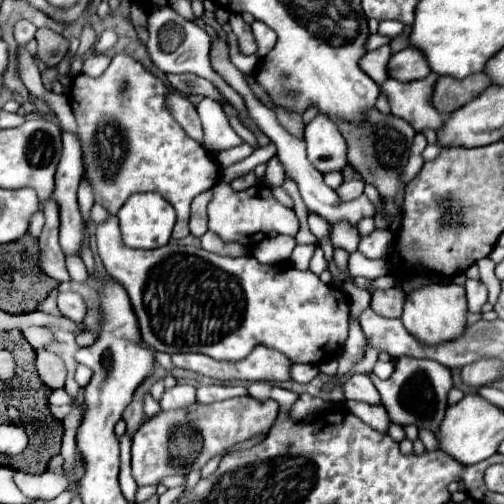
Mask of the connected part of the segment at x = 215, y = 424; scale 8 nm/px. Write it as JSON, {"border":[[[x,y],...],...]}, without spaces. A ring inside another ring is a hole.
{"border":[[[232,397],[218,403],[194,403],[182,409],[160,411],[138,427],[132,437],[132,475],[138,485],[160,485],[168,475],[188,475],[200,471],[212,457],[224,455],[236,443],[266,435],[280,411],[274,399],[256,401],[254,397]]]}

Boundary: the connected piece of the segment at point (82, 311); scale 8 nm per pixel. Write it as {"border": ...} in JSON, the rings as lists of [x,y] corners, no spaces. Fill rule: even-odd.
{"border":[[[58,293],[58,309],[64,317],[82,323],[86,315],[86,305],[84,299],[78,293]]]}

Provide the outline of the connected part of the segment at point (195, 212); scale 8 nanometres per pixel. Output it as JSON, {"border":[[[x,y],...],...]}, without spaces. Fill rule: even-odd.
{"border":[[[212,189],[200,193],[192,201],[192,217],[190,217],[190,233],[194,237],[202,237],[208,231],[208,215],[206,215],[206,205],[212,197]]]}

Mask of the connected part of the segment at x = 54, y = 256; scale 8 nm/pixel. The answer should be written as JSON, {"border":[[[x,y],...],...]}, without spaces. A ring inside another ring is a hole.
{"border":[[[50,197],[44,203],[44,217],[46,217],[46,225],[42,229],[42,235],[38,239],[40,243],[40,269],[50,275],[56,281],[70,281],[68,273],[66,273],[66,261],[64,261],[64,253],[58,245],[58,203],[54,197]]]}

